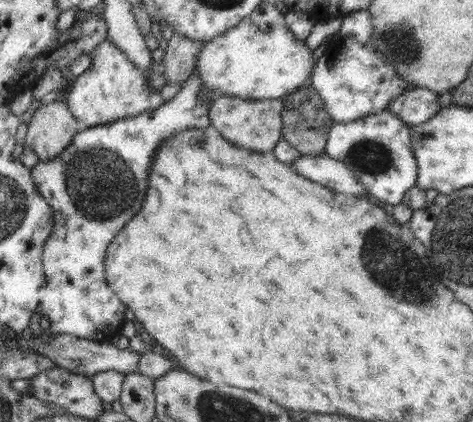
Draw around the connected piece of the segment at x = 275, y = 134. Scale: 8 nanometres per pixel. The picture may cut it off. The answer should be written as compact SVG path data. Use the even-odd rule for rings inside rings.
M220 95L208 106L208 116L213 127L236 146L253 151L271 151L282 139L282 99L246 100L230 95Z

